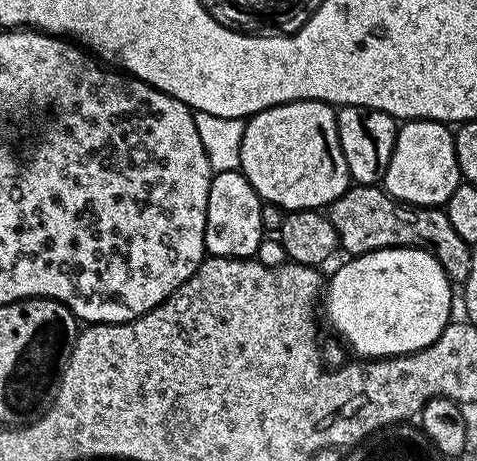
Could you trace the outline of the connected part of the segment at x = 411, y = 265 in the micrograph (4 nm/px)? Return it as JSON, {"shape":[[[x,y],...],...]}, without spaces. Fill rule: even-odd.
{"shape":[[[378,249],[351,257],[325,285],[327,321],[334,332],[349,346],[352,354],[363,359],[401,357],[433,344],[452,320],[451,289],[447,272],[424,249]]]}

